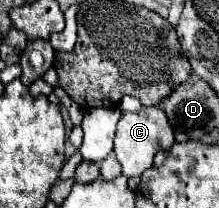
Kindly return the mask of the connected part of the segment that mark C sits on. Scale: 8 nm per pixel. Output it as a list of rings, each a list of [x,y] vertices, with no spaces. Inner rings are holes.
[[[142,108],[140,112],[125,112],[117,124],[114,152],[126,176],[142,176],[152,166],[152,158],[158,150],[168,150],[174,144],[174,132],[166,114],[160,108]]]

